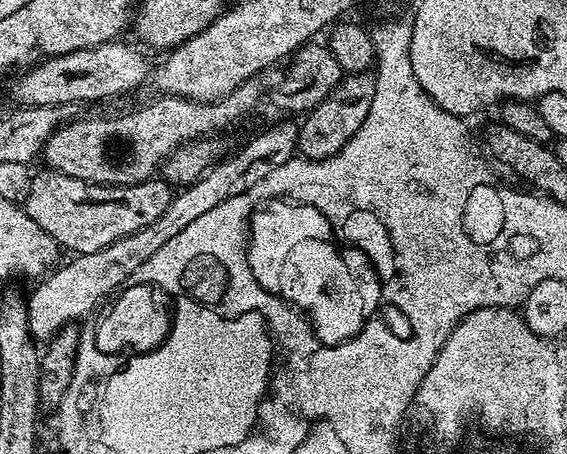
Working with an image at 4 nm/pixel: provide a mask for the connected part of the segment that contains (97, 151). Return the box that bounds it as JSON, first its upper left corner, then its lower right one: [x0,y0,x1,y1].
[42,78,259,187]

